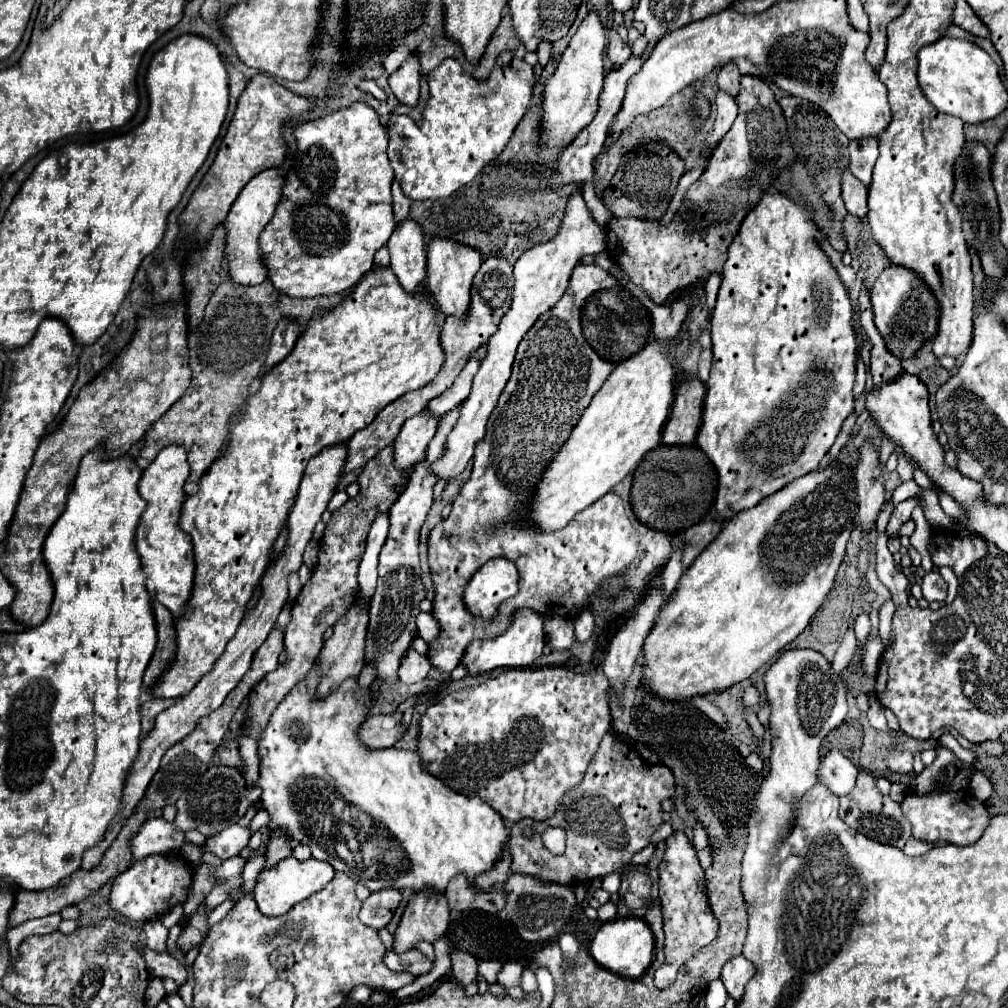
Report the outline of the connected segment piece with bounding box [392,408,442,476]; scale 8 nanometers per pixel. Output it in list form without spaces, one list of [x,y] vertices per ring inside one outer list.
[[[424,408],[418,416],[412,416],[404,422],[400,434],[392,442],[394,466],[398,472],[410,476],[414,472],[414,466],[424,460],[428,442],[434,438],[440,420],[440,414],[432,414],[428,408]]]

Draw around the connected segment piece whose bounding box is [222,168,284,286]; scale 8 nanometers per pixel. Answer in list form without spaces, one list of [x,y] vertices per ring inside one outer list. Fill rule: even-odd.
[[[264,170],[258,176],[254,176],[238,194],[236,202],[232,204],[224,228],[226,228],[226,256],[228,256],[228,276],[230,282],[236,286],[256,286],[262,284],[268,276],[268,270],[262,264],[262,258],[258,254],[258,234],[264,230],[264,226],[270,222],[276,204],[282,196],[282,184],[284,178],[278,174],[278,170]]]

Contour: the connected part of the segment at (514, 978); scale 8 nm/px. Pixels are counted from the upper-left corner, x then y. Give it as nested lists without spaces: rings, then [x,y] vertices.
[[[514,960],[508,962],[506,968],[498,974],[498,984],[506,984],[506,986],[520,986],[520,974],[524,970],[524,964]]]

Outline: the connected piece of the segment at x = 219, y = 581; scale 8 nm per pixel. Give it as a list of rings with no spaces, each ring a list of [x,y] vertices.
[[[374,266],[348,300],[328,314],[312,318],[288,358],[262,376],[262,386],[250,396],[250,400],[246,400],[244,412],[234,416],[230,424],[232,436],[228,448],[202,476],[198,494],[186,498],[182,506],[178,524],[192,538],[196,562],[194,588],[184,612],[174,616],[176,658],[150,688],[152,696],[178,698],[188,694],[224,654],[226,644],[240,626],[246,604],[270,562],[272,544],[294,506],[308,460],[326,446],[350,440],[352,434],[366,428],[384,406],[410,390],[426,386],[440,372],[444,354],[440,348],[436,314],[438,308],[432,298],[404,292],[390,268]]]

